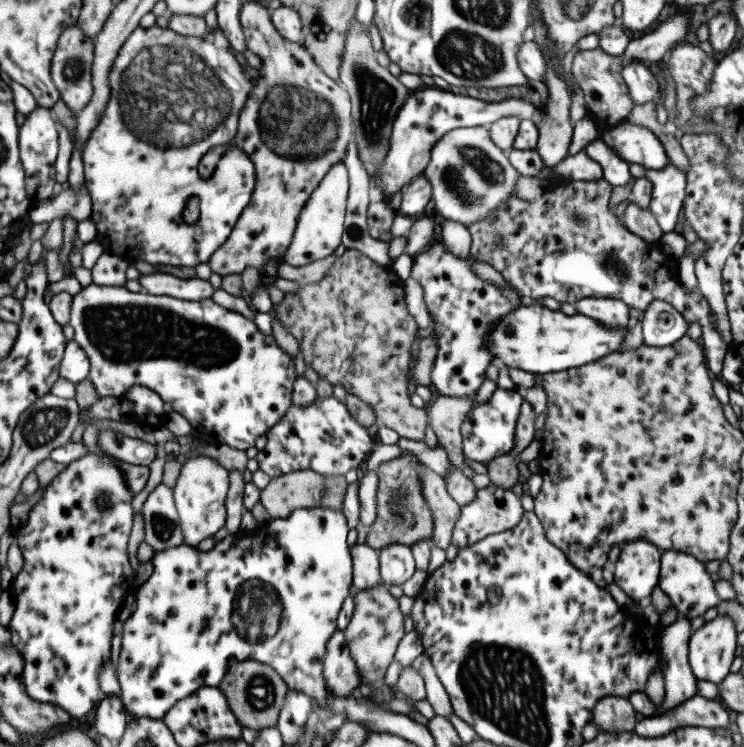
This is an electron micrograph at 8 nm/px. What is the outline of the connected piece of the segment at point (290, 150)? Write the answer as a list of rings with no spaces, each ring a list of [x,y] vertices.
[[[242,1],[239,19],[244,31],[246,46],[262,59],[259,77],[252,80],[252,93],[240,111],[235,148],[240,148],[253,160],[256,171],[255,189],[250,202],[240,214],[228,240],[210,257],[211,270],[222,277],[241,274],[244,268],[259,268],[268,261],[284,262],[283,254],[290,246],[300,212],[312,191],[320,184],[330,167],[342,163],[346,150],[353,140],[352,102],[346,90],[328,77],[314,62],[302,44],[286,40],[273,25],[268,8],[254,1]]]

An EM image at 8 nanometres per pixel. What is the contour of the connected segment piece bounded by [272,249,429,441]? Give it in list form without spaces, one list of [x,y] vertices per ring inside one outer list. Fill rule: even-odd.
[[[346,249],[345,253],[334,261],[334,264],[320,282],[298,285],[299,287],[297,290],[285,292],[281,297],[280,303],[272,308],[272,310],[273,314],[275,314],[276,318],[285,326],[286,330],[298,341],[307,368],[315,370],[319,378],[328,380],[332,386],[341,384],[346,389],[347,394],[353,394],[361,398],[363,402],[368,402],[370,408],[373,408],[376,413],[377,419],[375,420],[375,428],[386,426],[386,428],[395,430],[402,438],[408,438],[408,440],[424,440],[424,431],[429,424],[427,409],[424,408],[424,406],[413,405],[411,403],[413,397],[408,394],[409,376],[412,376],[412,364],[410,364],[410,359],[414,356],[412,343],[417,338],[416,332],[418,332],[419,327],[416,321],[414,321],[414,318],[408,313],[406,300],[404,299],[404,296],[406,296],[404,282],[389,267],[379,265],[377,262],[370,260],[370,258],[364,256],[359,250]]]

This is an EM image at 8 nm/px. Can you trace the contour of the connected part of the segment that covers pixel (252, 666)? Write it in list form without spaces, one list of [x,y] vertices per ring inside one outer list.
[[[255,660],[234,663],[224,675],[218,688],[226,696],[228,706],[237,716],[238,722],[257,731],[266,727],[275,727],[284,698],[288,693],[288,684],[271,666]]]

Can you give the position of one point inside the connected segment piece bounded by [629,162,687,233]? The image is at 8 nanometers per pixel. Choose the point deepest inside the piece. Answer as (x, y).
(668, 195)

